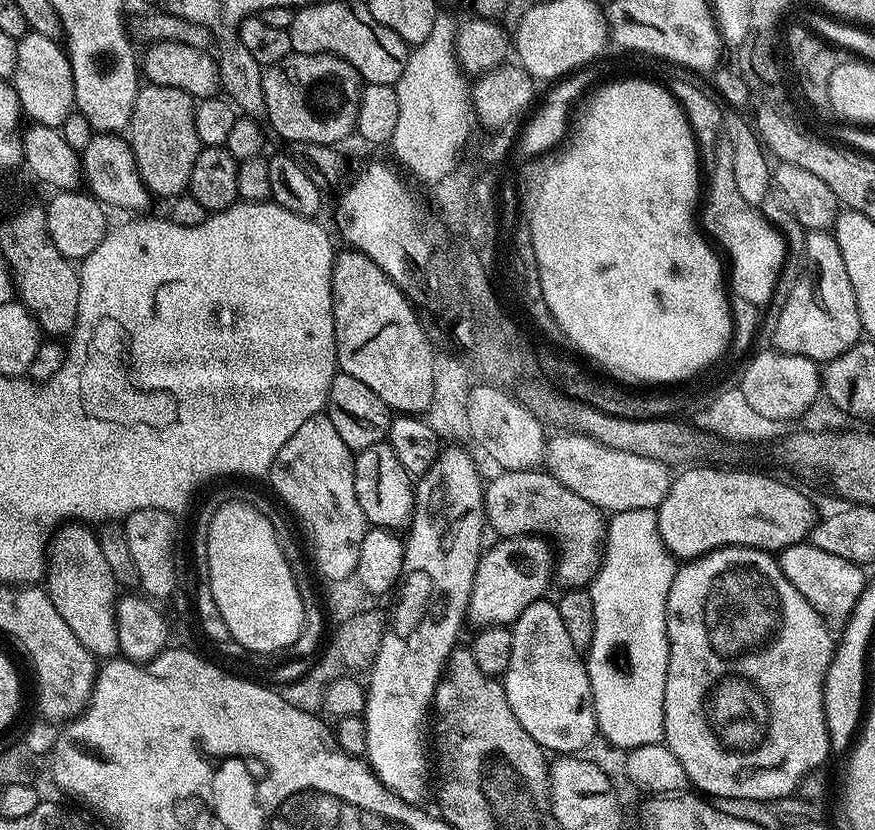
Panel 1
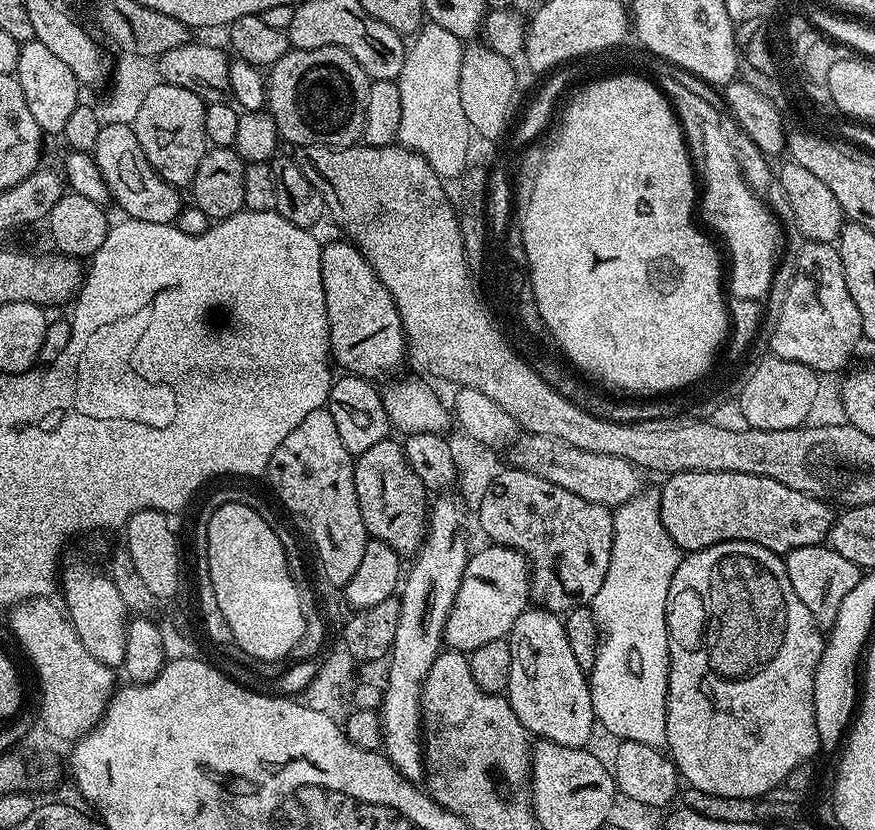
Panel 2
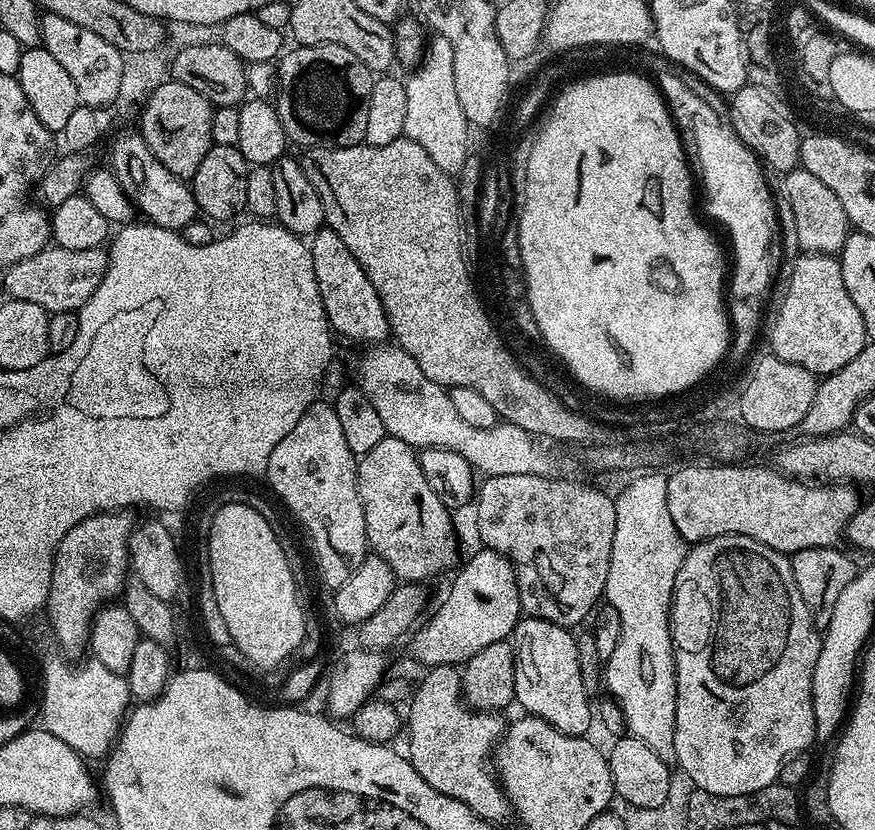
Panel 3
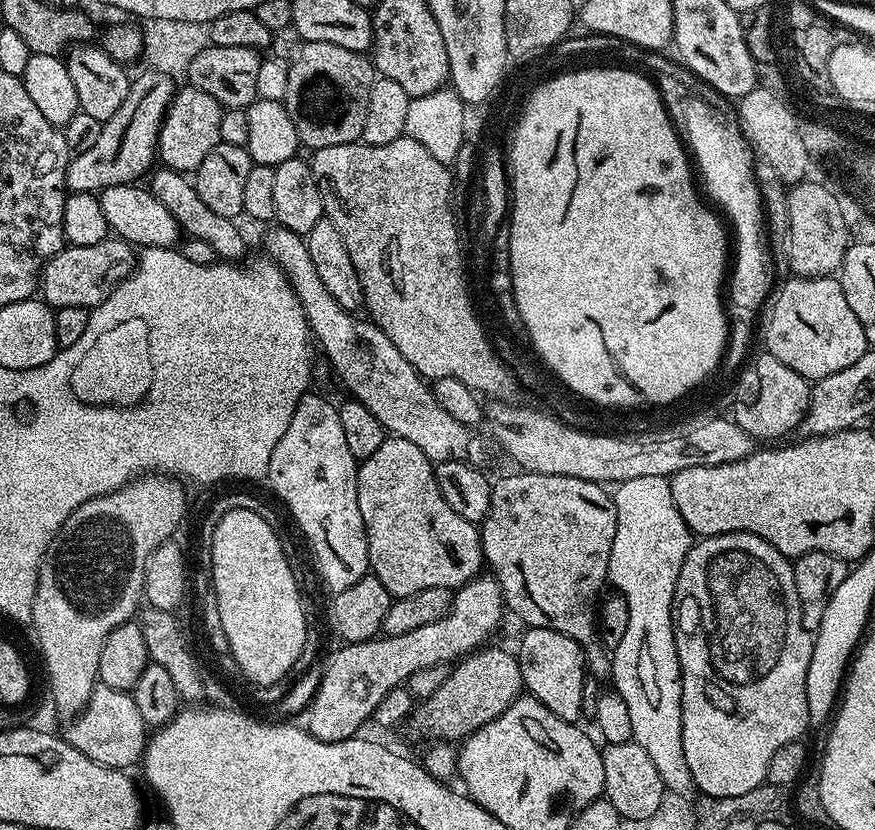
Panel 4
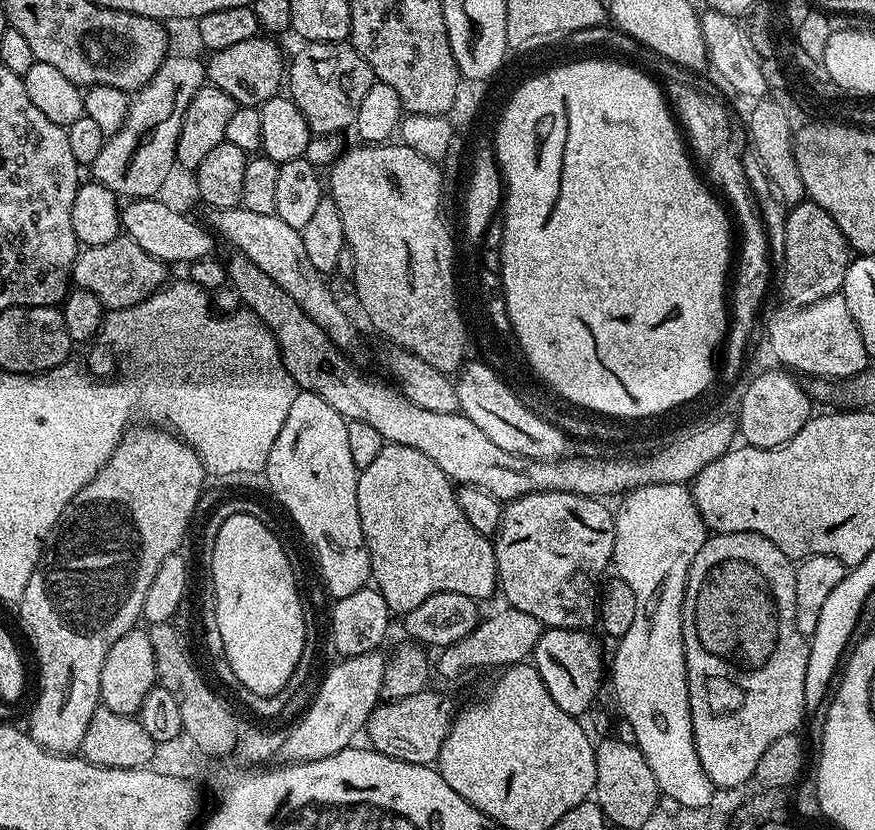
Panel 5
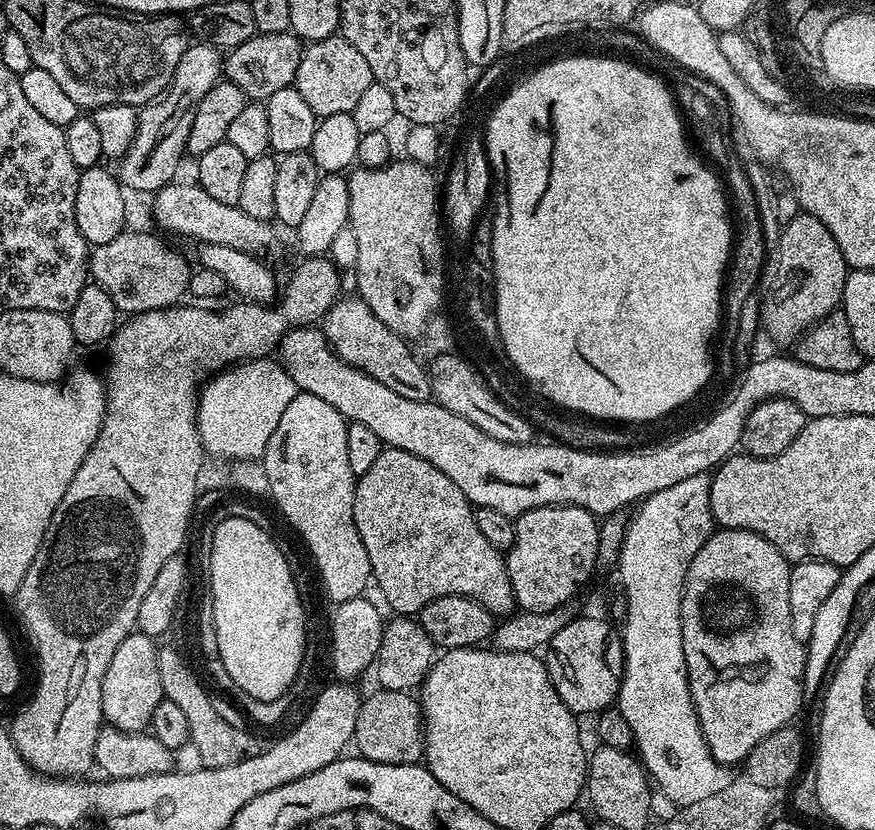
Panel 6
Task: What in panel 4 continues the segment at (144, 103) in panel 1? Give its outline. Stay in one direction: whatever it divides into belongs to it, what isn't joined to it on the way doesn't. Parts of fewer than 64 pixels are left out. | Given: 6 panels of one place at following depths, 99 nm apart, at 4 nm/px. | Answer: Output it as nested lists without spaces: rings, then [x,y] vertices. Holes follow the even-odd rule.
[[[191,86],[181,87],[172,97],[172,105],[168,107],[160,127],[156,143],[159,163],[176,172],[195,173],[196,168],[202,166],[206,154],[210,154],[210,150],[214,150],[214,146],[221,143],[222,114],[225,111],[224,105],[210,98],[206,90],[198,90]]]

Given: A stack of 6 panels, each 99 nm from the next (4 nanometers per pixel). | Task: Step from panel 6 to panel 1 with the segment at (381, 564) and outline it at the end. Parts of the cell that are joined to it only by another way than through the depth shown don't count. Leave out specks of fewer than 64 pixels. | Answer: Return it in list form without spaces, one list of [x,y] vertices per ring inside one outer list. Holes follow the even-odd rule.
[[[386,442],[366,446],[366,450],[355,453],[354,459],[354,494],[358,494],[358,506],[362,506],[365,521],[377,528],[403,529],[409,523],[416,497],[413,477]]]

